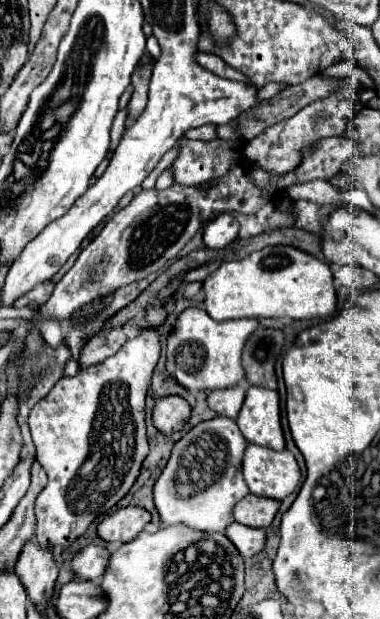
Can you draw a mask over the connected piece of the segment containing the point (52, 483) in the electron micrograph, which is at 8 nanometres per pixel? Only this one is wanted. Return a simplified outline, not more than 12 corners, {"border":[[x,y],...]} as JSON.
{"border":[[142,329],[30,411],[36,539],[72,545],[136,481],[160,357]]}

